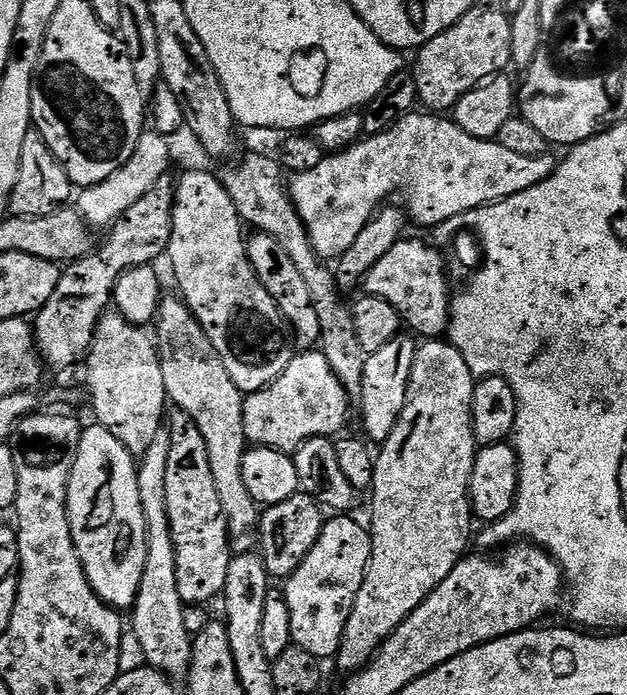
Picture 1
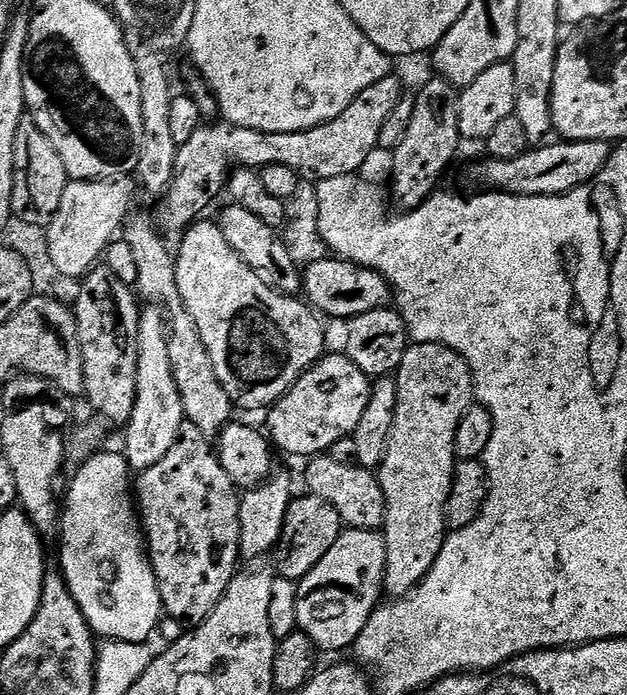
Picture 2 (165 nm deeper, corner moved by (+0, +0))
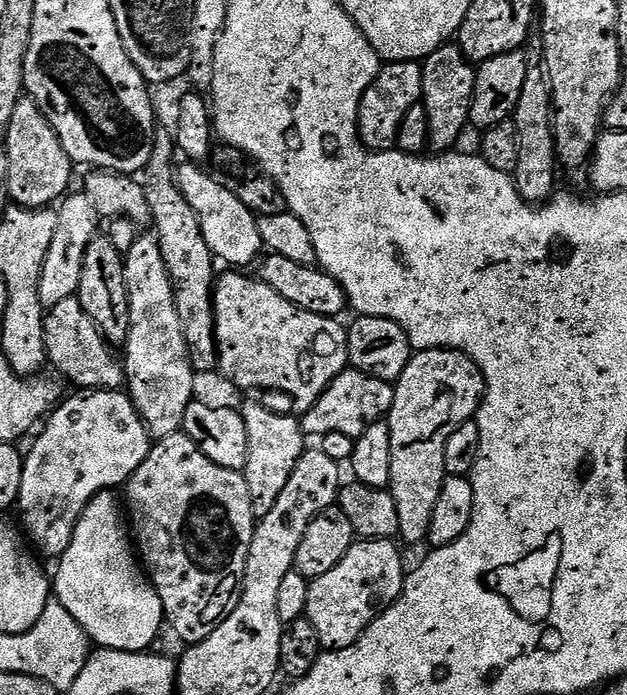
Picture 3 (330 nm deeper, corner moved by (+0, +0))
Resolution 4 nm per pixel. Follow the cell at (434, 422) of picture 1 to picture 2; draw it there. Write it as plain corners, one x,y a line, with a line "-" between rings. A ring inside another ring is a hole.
412,344
406,350
406,354
400,363
400,369
394,373
396,389
398,390
398,406
394,414
394,426
392,433
388,439
388,449
386,450
386,458
380,463
378,475
380,477
380,485
382,486
382,494
386,498
386,518
384,519
384,527
382,535
386,542
386,574
384,575
384,591
389,597
403,598
409,592
419,587
420,583
430,574
430,570
434,566
440,551
444,546
448,527
448,499
450,498
450,486
454,478
454,470
458,463
456,458
456,431
462,422
462,418
466,414
466,410
471,408
474,403
474,393
472,390
472,371
470,366
461,356
454,350
450,350
444,344

